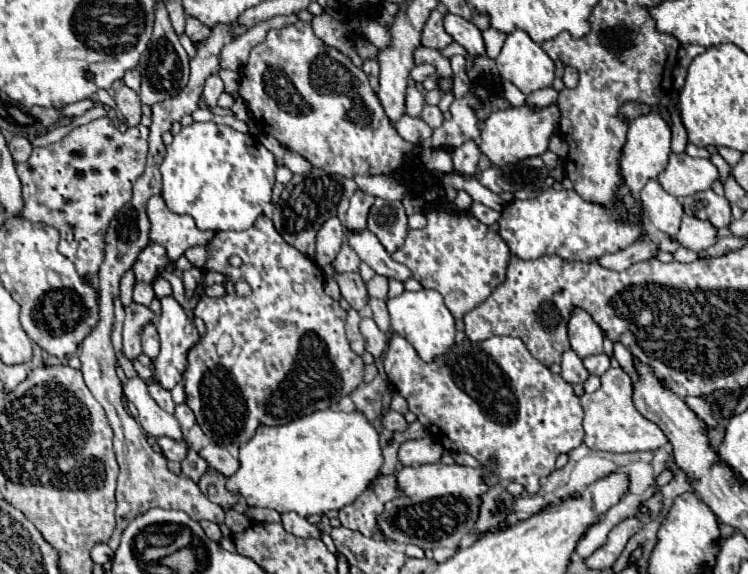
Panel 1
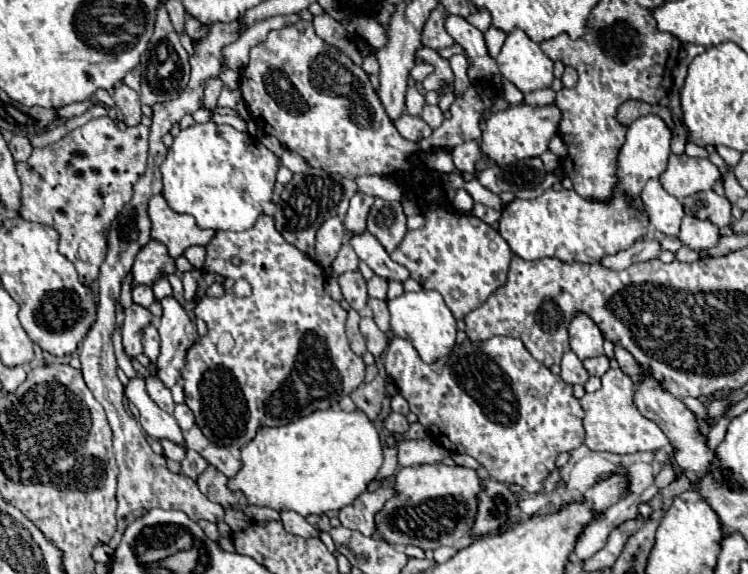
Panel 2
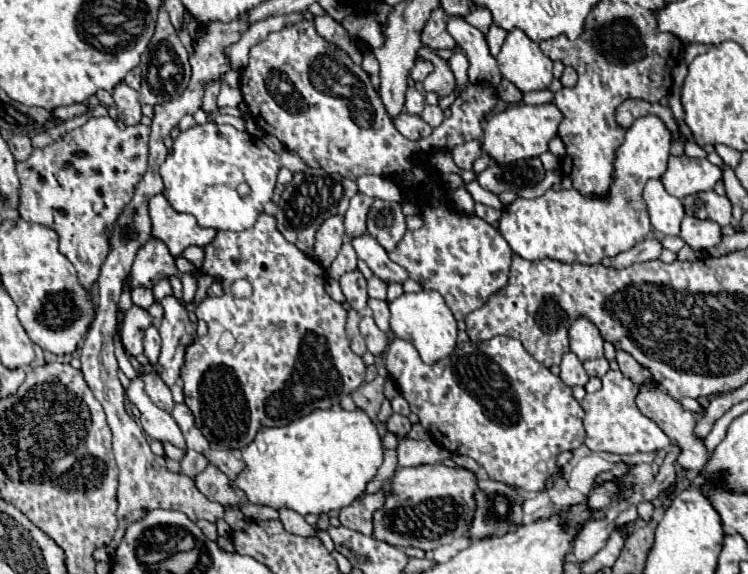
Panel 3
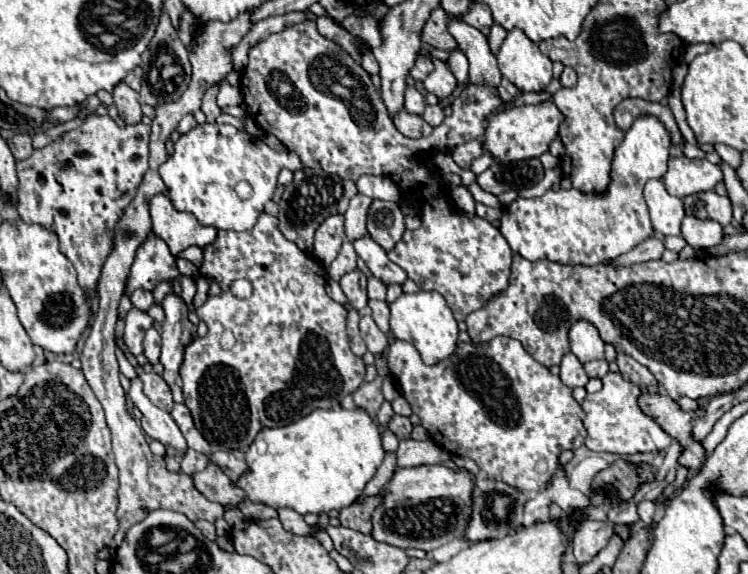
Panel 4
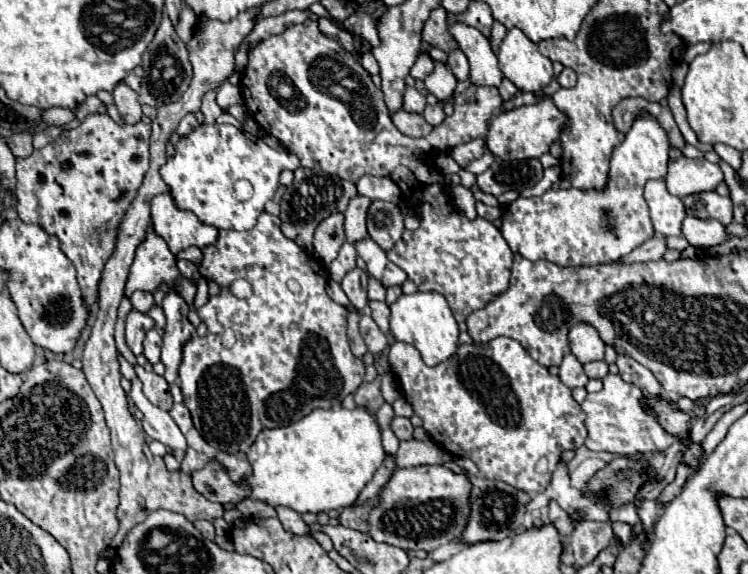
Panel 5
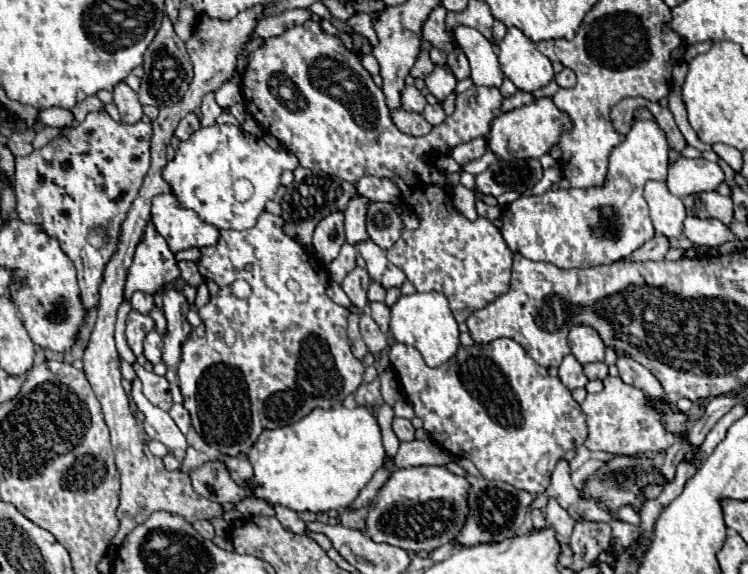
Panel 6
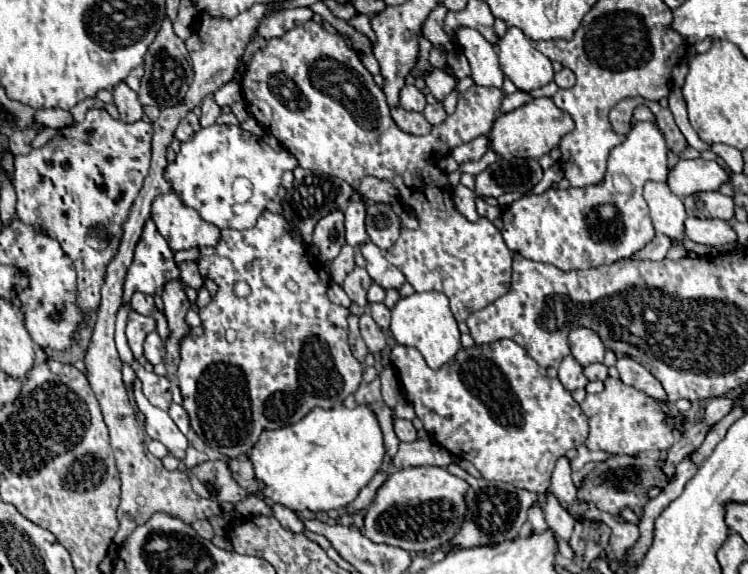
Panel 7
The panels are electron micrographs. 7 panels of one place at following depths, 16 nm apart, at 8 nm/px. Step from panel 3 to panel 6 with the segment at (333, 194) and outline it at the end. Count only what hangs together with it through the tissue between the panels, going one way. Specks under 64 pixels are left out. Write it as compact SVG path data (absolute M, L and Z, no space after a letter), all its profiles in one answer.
M298 166L294 170L294 182L286 190L284 200L282 200L280 216L286 220L286 234L300 236L300 244L310 250L312 248L312 232L314 232L316 224L324 216L328 216L336 210L344 212L354 194L356 194L356 188L352 184L348 184L346 180L338 180L336 176L328 176L324 172L312 172L312 170Z

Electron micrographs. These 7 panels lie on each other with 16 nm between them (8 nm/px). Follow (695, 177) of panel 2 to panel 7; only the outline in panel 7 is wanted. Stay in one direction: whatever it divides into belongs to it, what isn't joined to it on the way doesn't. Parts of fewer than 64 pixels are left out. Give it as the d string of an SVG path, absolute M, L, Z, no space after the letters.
M678 160L676 168L668 174L670 190L686 198L704 190L720 190L728 182L728 172L714 160Z

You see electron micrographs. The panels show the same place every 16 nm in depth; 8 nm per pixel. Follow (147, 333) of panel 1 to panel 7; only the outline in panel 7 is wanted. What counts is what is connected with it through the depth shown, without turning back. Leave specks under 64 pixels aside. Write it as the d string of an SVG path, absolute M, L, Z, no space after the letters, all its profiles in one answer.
M150 332L146 342L144 342L144 356L146 360L156 366L156 364L162 364L164 362L164 342L162 338L158 336L158 332Z

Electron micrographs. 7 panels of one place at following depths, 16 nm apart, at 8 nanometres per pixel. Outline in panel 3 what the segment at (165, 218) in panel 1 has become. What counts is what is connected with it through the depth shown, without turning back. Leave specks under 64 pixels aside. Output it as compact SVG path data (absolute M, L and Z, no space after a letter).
M156 194L150 200L152 236L166 242L174 258L188 246L206 246L214 240L214 228L200 228L196 218L186 212L176 212L164 194Z

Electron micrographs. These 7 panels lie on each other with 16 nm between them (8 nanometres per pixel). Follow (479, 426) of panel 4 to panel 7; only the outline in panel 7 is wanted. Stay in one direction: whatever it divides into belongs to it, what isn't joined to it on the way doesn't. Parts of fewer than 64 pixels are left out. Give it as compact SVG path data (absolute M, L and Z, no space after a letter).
M498 340L494 344L486 344L484 348L482 346L474 346L474 348L462 348L456 358L448 364L444 364L444 368L440 370L432 370L422 354L416 350L416 348L406 348L406 346L400 346L396 344L394 350L392 350L392 356L390 356L390 362L394 364L398 376L400 376L400 382L404 386L404 392L406 392L406 400L414 406L416 410L416 416L424 422L424 428L426 432L432 436L434 442L438 442L440 446L444 446L452 456L456 458L466 458L470 460L476 470L486 478L486 480L502 480L502 482L508 482L508 484L514 484L516 488L528 488L532 492L546 492L548 486L550 486L550 476L552 476L552 470L554 470L554 462L564 456L570 448L578 448L586 442L588 438L588 420L584 416L584 412L580 410L580 406L574 402L572 394L560 384L558 378L548 378L546 376L546 368L538 366L526 352L524 348L520 348L516 342L512 340Z

